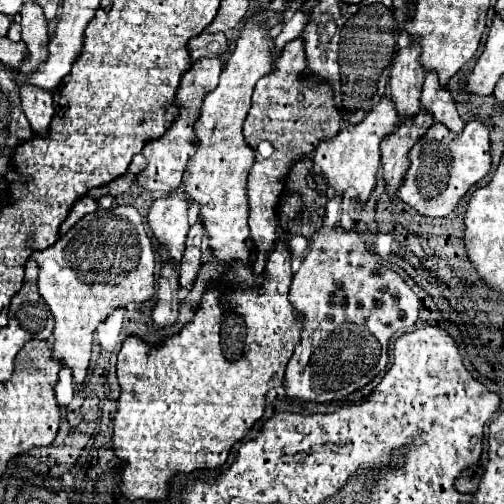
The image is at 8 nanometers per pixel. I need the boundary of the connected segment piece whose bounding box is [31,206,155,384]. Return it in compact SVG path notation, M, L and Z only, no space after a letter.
M111 206L109 210L97 210L93 214L83 216L63 238L57 240L57 244L49 246L47 250L33 252L31 258L39 264L39 292L55 318L55 328L53 328L55 342L51 348L51 356L53 360L59 360L63 366L71 368L73 380L77 384L83 384L91 360L93 332L97 330L97 326L105 322L115 308L129 308L129 306L139 308L141 304L149 302L155 294L153 240L149 238L137 208Z

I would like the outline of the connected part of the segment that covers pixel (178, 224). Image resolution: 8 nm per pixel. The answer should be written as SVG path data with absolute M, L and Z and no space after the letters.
M181 186L177 192L173 192L173 196L155 200L147 214L147 224L153 238L159 246L165 248L163 258L173 264L179 264L183 258L185 238L189 232L187 210L189 200L185 198L185 190Z

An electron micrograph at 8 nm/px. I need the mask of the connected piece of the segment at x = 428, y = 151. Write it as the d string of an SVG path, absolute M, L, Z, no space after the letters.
M477 120L467 122L461 134L449 134L443 124L433 124L409 152L409 172L399 188L399 198L429 218L443 218L453 212L471 186L483 180L491 168L489 128Z

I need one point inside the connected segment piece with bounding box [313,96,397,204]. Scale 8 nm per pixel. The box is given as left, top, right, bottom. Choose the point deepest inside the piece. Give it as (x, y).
(351, 160)

